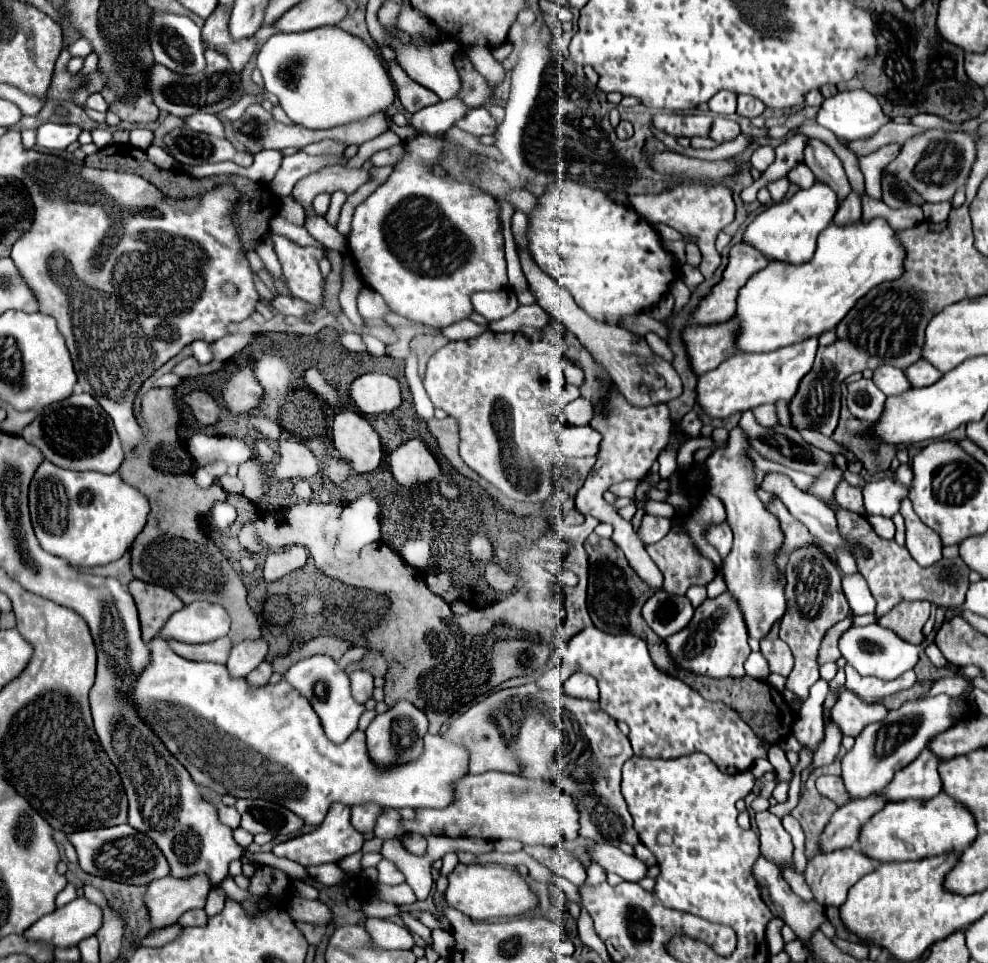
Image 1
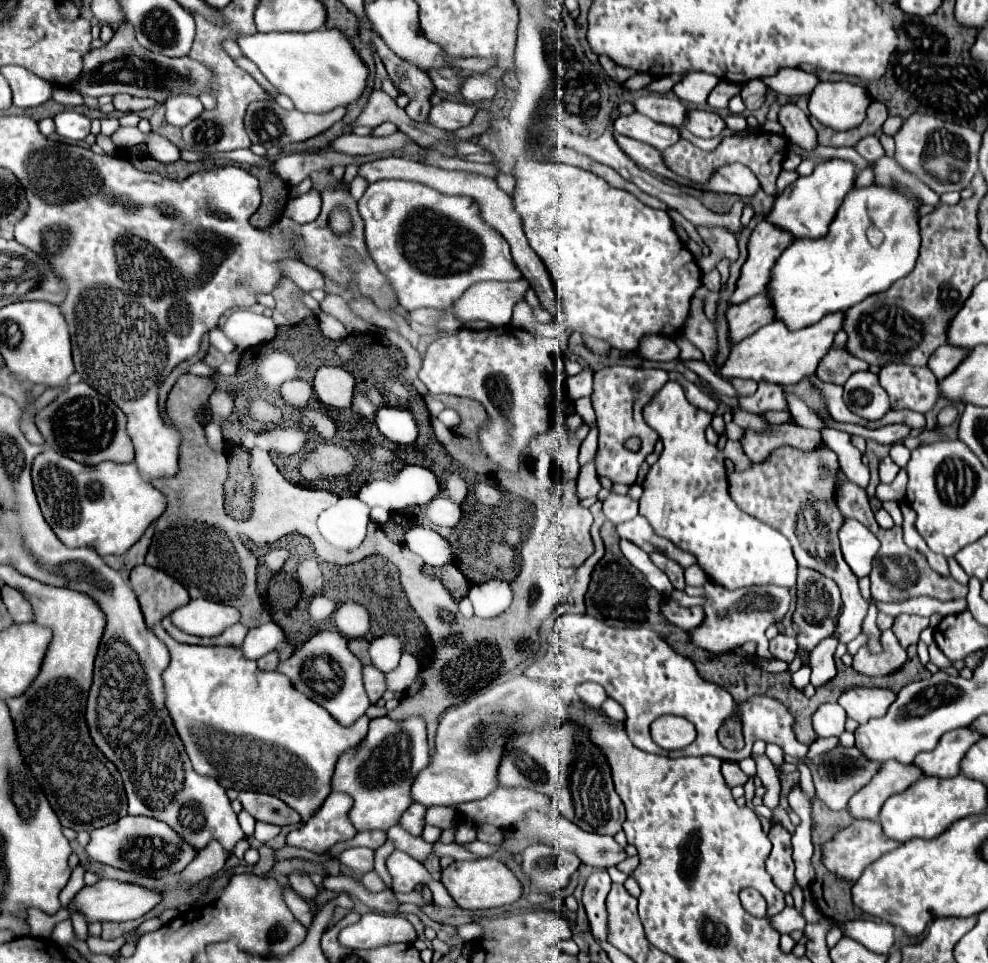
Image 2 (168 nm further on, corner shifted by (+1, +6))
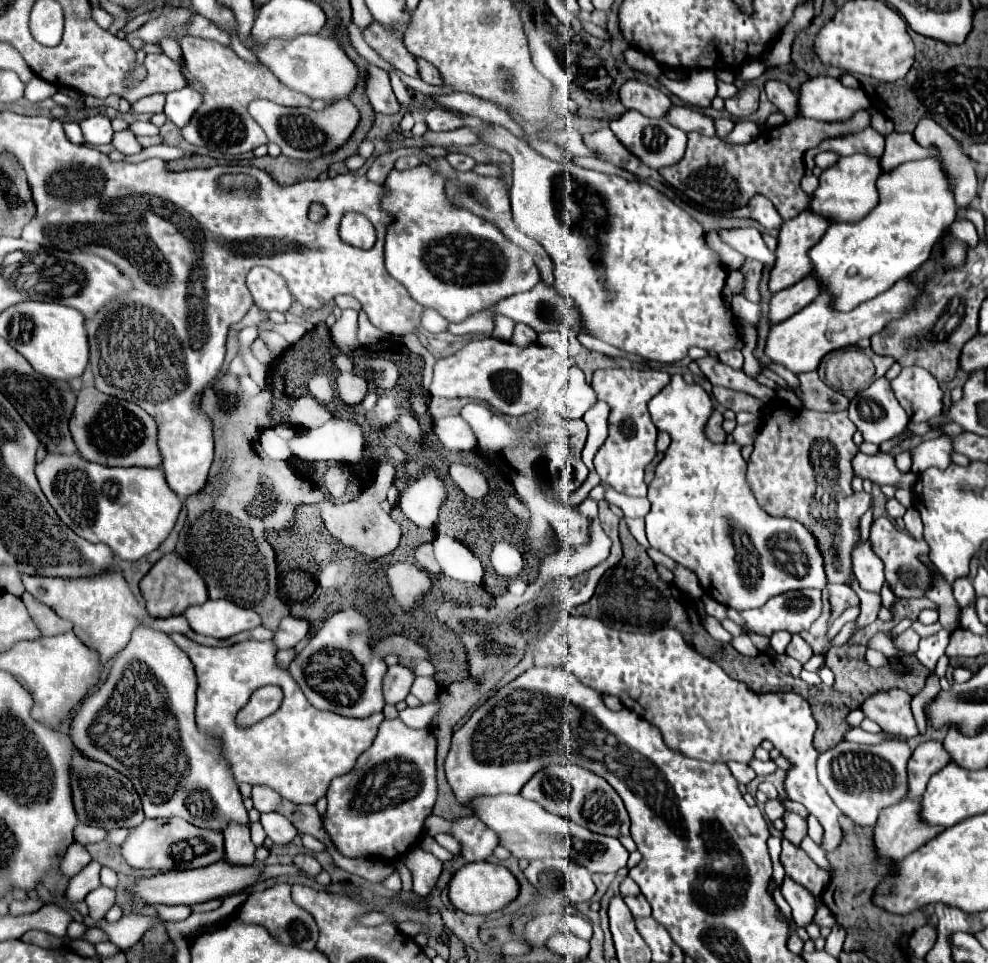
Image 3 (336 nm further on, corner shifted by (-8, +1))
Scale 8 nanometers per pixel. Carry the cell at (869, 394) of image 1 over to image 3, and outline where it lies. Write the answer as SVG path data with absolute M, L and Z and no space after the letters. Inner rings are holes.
M885 377L875 379L851 399L849 419L863 433L863 439L875 445L897 437L909 423L909 417Z

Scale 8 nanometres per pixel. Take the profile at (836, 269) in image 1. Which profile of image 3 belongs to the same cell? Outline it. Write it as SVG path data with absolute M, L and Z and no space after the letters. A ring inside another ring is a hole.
M925 157L917 161L907 161L897 165L893 171L883 173L877 181L879 189L879 205L855 223L833 223L823 239L809 251L813 261L813 273L821 281L821 289L825 293L833 293L833 307L839 311L851 311L859 303L869 301L889 287L893 287L899 279L917 271L931 255L933 245L943 237L951 223L957 217L957 205L951 191L949 175L941 165L941 157Z

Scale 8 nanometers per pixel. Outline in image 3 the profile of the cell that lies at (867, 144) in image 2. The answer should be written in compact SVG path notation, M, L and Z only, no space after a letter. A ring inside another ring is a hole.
M865 127L857 133L845 135L845 137L831 137L829 141L823 141L817 151L831 151L835 155L853 155L853 153L869 153L875 157L881 157L883 153L883 135L879 135L875 129Z

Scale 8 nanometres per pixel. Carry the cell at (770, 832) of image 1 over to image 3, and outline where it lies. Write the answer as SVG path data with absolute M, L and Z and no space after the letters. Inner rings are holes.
M785 877L783 885L781 885L781 895L789 903L789 907L793 911L793 921L797 923L797 927L807 927L815 915L813 893L809 893L803 885L795 883L791 877Z

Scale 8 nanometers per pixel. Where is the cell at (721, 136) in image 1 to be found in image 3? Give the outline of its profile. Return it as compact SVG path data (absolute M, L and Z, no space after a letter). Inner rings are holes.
M673 105L673 109L669 111L669 115L665 115L665 119L675 125L677 129L689 133L689 131L697 131L701 135L707 135L707 137L713 137L715 135L715 127L713 127L713 119L699 113L699 111L693 111L685 105Z

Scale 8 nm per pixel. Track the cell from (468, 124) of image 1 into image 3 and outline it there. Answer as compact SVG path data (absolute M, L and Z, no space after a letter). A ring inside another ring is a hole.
M443 107L429 109L423 119L425 119L429 131L453 131L453 129L465 125L465 121L459 113L453 113L453 111L443 109Z

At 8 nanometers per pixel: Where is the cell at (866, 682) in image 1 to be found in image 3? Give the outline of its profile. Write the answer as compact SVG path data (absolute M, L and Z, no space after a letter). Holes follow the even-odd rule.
M907 629L905 633L901 633L893 643L895 647L899 647L903 651L903 655L909 655L913 651L917 651L917 645L919 645L919 635L913 631L913 629Z

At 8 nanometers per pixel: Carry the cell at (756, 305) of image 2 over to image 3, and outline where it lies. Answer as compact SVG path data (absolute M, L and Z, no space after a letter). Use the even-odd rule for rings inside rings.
M807 275L789 289L777 291L771 299L771 321L781 323L791 315L799 313L821 293L821 283L815 275Z

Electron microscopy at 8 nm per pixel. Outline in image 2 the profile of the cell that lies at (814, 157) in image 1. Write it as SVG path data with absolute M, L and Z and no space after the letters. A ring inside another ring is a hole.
M786 104L780 110L780 124L784 126L784 136L800 146L806 152L814 152L820 144L818 144L818 136L816 130L812 128L808 116L796 106L796 104Z

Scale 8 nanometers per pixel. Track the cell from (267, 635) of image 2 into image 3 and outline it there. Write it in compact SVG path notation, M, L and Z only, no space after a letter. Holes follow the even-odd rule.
M285 617L279 625L279 629L275 631L275 645L277 649L289 649L295 647L301 639L305 639L309 633L309 621L307 619L299 619L299 617Z

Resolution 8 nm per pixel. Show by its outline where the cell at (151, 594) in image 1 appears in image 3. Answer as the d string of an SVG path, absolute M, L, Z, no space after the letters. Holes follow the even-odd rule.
M167 553L163 559L159 559L153 569L143 577L141 581L141 593L147 605L147 613L151 617L171 617L171 615L181 615L187 607L191 605L201 605L209 599L205 581L201 581L201 575L189 561L181 561L177 553Z

